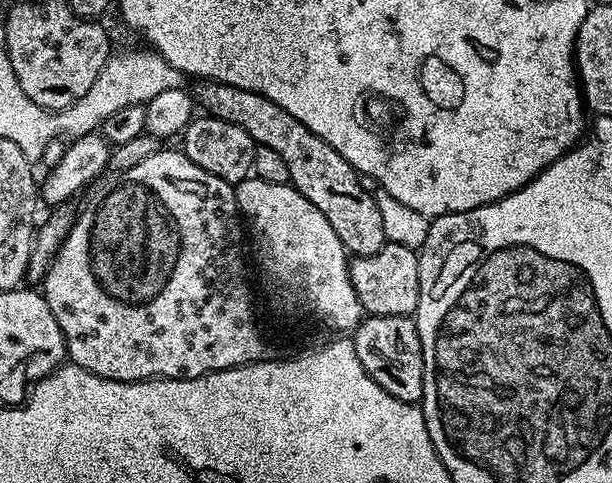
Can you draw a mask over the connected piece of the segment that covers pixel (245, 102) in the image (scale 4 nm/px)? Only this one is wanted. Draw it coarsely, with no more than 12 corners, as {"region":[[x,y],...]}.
{"region":[[200,82],[205,113],[282,157],[353,257],[382,250],[376,197],[330,142],[257,92]]}

